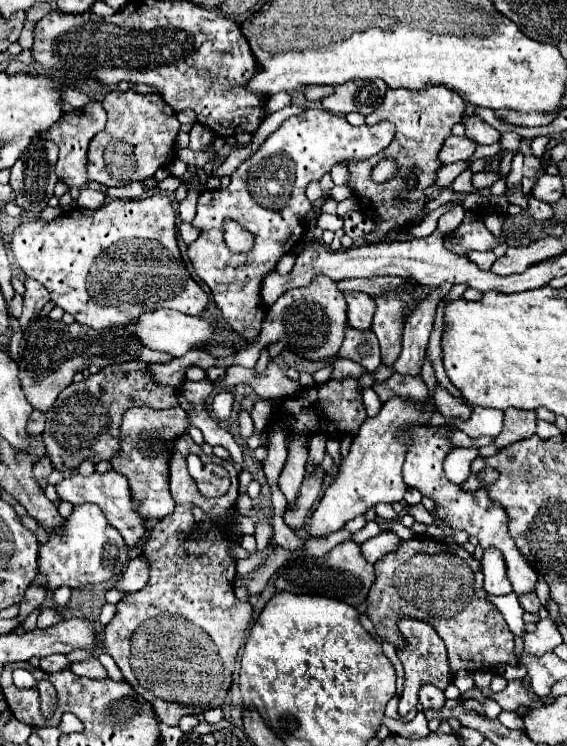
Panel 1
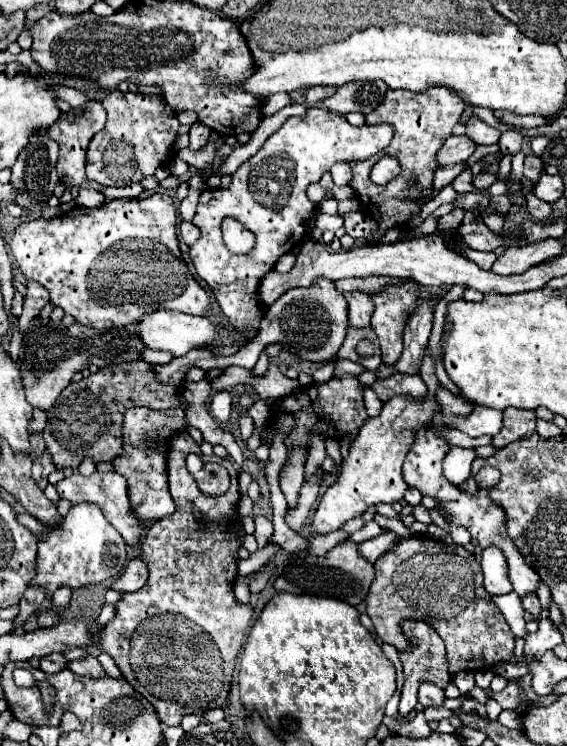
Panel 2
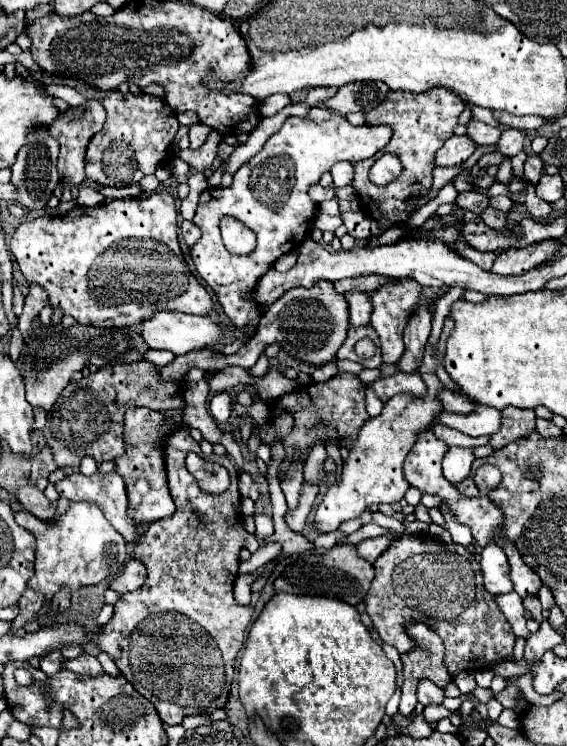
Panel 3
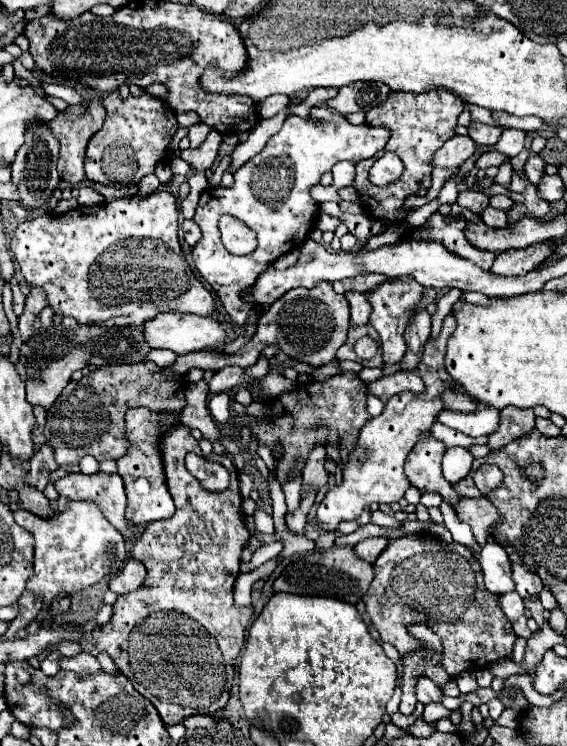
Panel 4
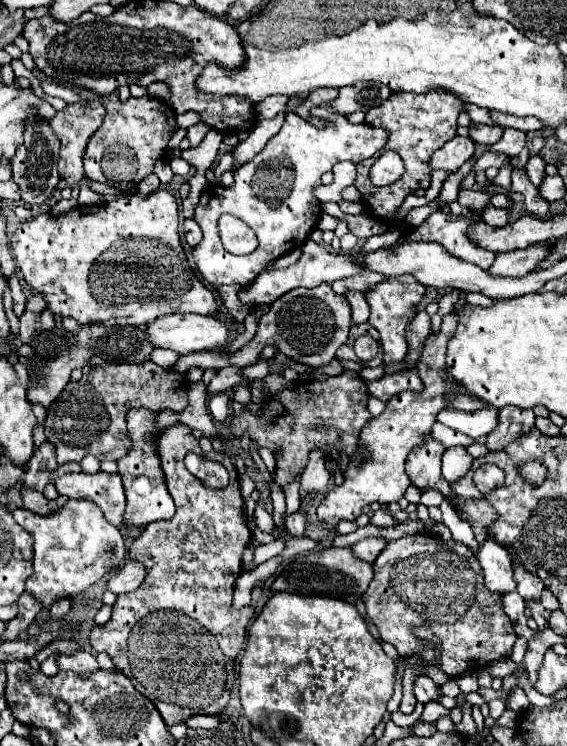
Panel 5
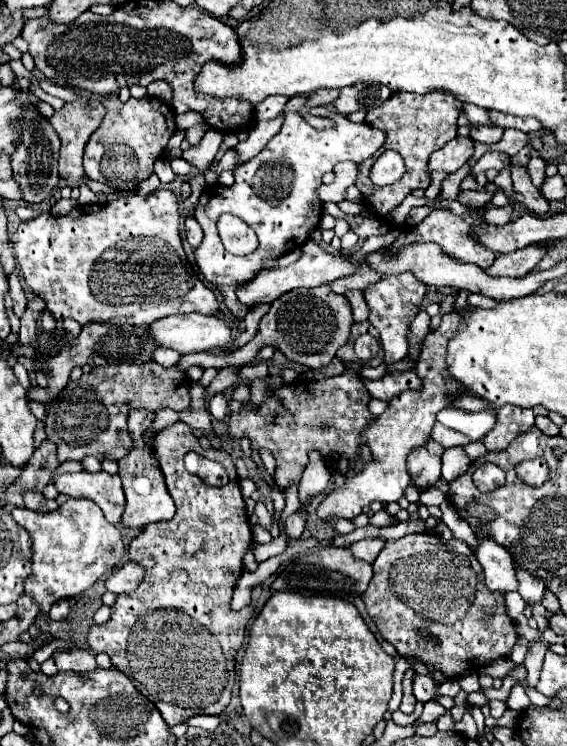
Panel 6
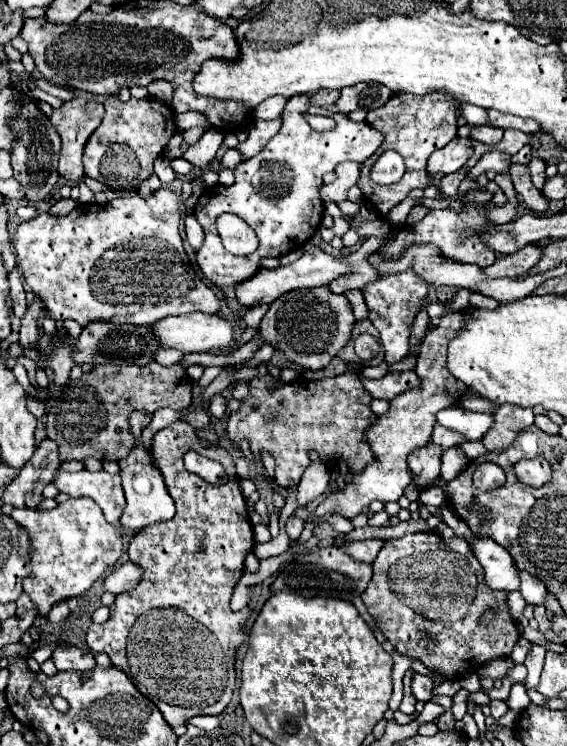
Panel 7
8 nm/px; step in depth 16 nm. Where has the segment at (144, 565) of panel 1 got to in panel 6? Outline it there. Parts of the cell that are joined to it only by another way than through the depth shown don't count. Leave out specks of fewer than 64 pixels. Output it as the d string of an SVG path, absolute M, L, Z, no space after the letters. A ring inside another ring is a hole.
M128 560L124 566L116 568L112 572L112 576L106 580L106 590L114 592L114 594L132 592L138 588L142 578L144 578L144 568L132 560Z

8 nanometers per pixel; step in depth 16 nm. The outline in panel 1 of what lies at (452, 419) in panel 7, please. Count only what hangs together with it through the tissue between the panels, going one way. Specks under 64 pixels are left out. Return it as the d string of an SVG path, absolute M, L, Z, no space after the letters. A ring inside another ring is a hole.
M476 406L472 410L472 416L468 422L458 422L460 430L466 432L470 438L478 436L498 436L502 432L504 412L496 408L480 408Z

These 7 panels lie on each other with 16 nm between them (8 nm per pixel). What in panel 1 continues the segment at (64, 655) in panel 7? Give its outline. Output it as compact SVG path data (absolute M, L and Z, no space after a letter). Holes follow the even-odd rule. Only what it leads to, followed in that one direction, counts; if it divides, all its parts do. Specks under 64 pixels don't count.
M90 658L86 662L74 662L72 668L70 668L76 676L86 676L86 678L92 678L92 680L102 680L102 678L108 678L108 672L106 668L98 662L98 658Z

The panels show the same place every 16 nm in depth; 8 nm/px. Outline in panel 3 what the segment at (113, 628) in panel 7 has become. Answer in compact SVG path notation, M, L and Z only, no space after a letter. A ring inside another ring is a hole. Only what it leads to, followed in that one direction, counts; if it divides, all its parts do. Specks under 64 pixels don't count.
M180 428L180 430L176 430L176 432L166 440L166 472L168 472L170 494L172 494L172 498L174 498L174 502L176 502L176 512L174 512L170 518L162 518L162 520L158 520L158 522L152 522L152 524L148 526L146 534L134 544L134 558L138 558L138 560L142 560L142 562L146 564L146 568L148 568L148 580L146 580L146 584L144 584L140 590L136 590L136 592L132 592L132 594L122 594L122 598L114 604L114 618L94 634L96 646L98 646L102 652L106 652L106 654L112 656L112 660L114 660L116 666L120 668L122 676L134 686L134 690L138 690L146 700L150 700L150 702L154 704L154 708L156 708L160 720L162 720L164 724L168 724L168 726L180 724L182 718L188 716L188 714L206 714L206 712L212 712L212 710L216 710L216 708L224 708L224 706L226 706L226 702L228 702L228 692L230 692L230 686L232 686L232 674L234 674L234 672L226 672L226 670L234 670L236 656L238 656L238 652L240 652L240 648L242 648L242 644L244 644L246 628L250 626L250 620L252 620L252 606L238 606L238 604L234 602L234 594L232 594L234 580L236 580L236 576L238 576L238 552L240 552L240 548L242 548L242 544L244 544L244 536L246 536L246 530L244 530L242 524L240 524L240 512L238 512L238 508L240 508L238 470L236 470L234 462L232 462L228 456L224 456L224 458L222 458L222 456L214 456L214 460L220 462L220 464L230 472L230 478L232 478L232 484L230 484L230 486L232 486L232 488L228 488L222 496L208 496L206 492L202 492L202 490L198 488L198 482L196 482L194 476L186 470L184 460L186 460L186 454L188 454L188 452L202 454L198 442L190 436L188 428ZM202 530L210 530L212 534L216 534L216 538L222 536L218 544L212 544L212 546L206 544L206 548L210 548L210 552L204 552L204 550L202 550L202 548L204 548L204 544L200 544L200 534L202 534Z

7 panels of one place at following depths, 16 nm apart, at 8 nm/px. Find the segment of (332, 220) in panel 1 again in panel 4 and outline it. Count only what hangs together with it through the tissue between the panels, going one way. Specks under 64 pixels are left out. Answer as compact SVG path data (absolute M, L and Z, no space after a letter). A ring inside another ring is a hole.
M317 217L315 227L321 231L332 231L334 232L341 220L337 217Z

